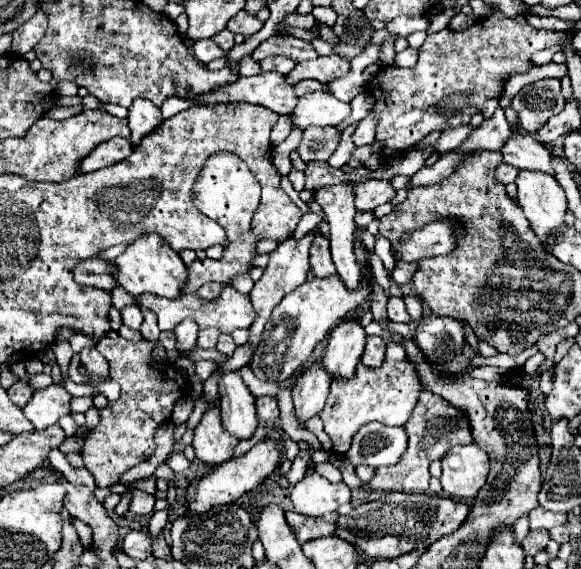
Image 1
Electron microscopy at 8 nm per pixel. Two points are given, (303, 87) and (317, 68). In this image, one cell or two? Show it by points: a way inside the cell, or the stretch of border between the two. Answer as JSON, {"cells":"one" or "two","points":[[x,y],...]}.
{"cells":"two","points":[[293,86],[298,84],[300,81],[307,79],[316,80],[322,84],[326,84]]}

